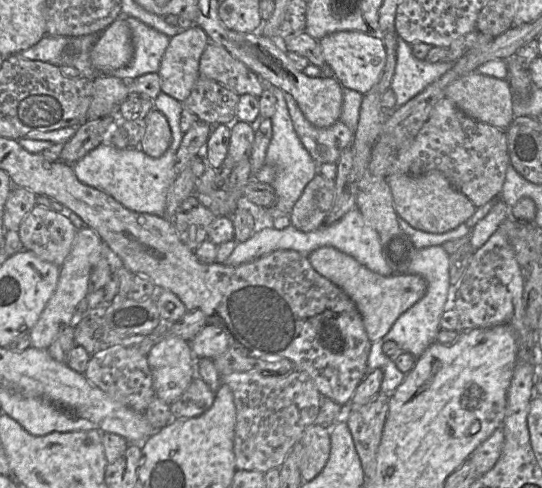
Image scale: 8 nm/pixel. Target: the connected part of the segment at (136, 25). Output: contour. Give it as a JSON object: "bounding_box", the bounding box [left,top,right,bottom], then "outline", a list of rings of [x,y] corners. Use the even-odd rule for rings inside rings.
{"bounding_box":[98,16,170,82],"outline":[[[124,16],[123,18],[131,30],[133,57],[122,68],[113,71],[99,71],[98,74],[110,75],[130,82],[148,73],[158,73],[170,37],[134,17]]]}

